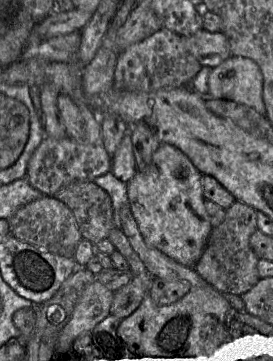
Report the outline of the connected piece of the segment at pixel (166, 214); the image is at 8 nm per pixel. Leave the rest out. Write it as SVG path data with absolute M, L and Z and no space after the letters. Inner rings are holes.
M160 143L151 162L127 183L130 209L144 242L181 265L194 267L212 230L201 185L202 174L177 147Z

